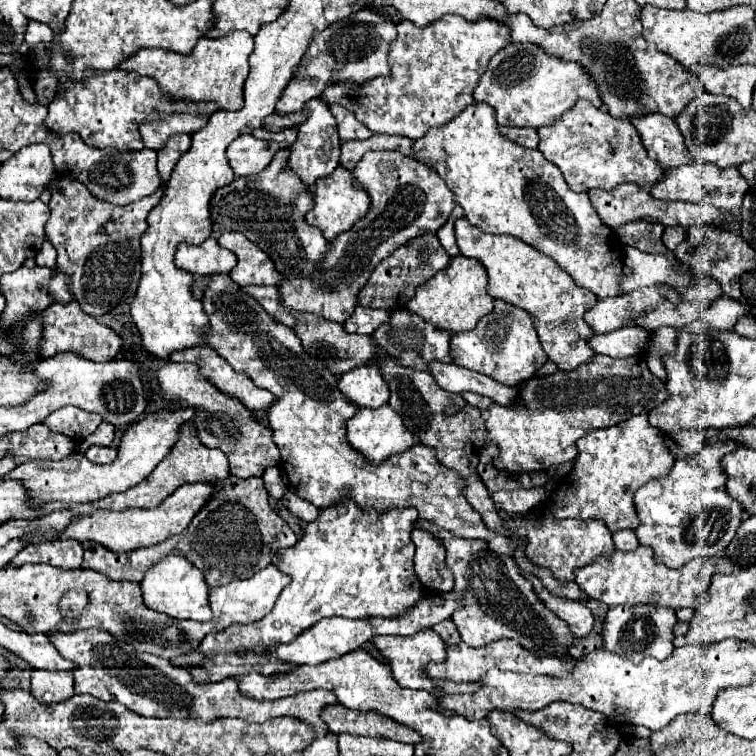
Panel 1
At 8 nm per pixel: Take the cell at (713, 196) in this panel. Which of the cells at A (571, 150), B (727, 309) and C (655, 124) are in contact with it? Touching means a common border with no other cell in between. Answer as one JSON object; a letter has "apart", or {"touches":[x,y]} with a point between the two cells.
{"A":{"touches":[657,180]},"B":"apart","C":{"touches":[678,166]}}

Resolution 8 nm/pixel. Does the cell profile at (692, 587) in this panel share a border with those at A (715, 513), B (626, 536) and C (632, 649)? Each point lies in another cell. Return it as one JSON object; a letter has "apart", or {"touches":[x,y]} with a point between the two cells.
{"A":{"touches":[675,567]},"B":{"touches":[625,549]},"C":{"touches":[643,603]}}

